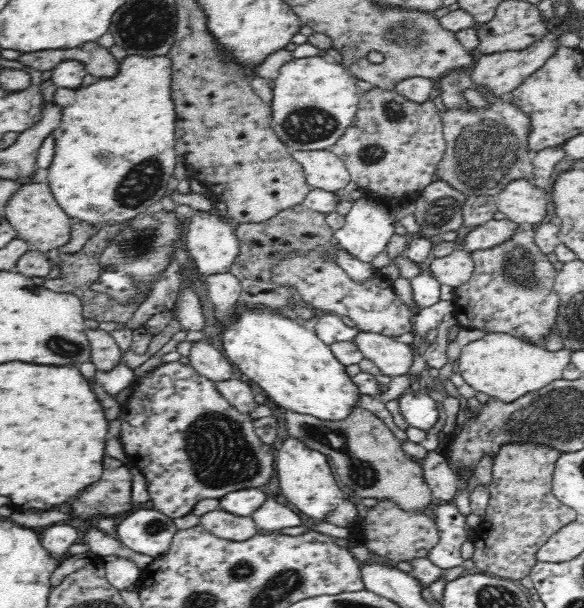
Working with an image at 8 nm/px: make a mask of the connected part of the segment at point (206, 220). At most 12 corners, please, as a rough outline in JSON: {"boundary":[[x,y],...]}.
{"boundary":[[188,210],[184,244],[200,277],[230,270],[239,254],[231,225]]}

